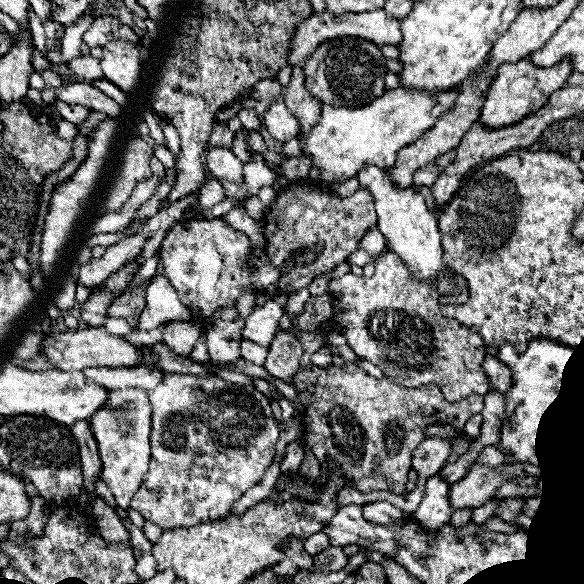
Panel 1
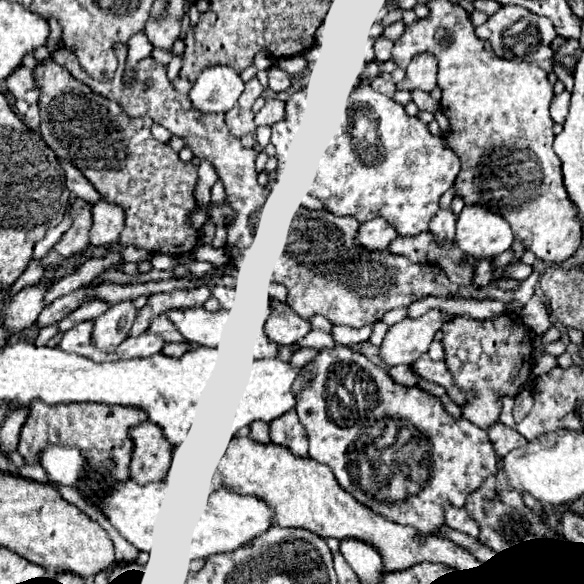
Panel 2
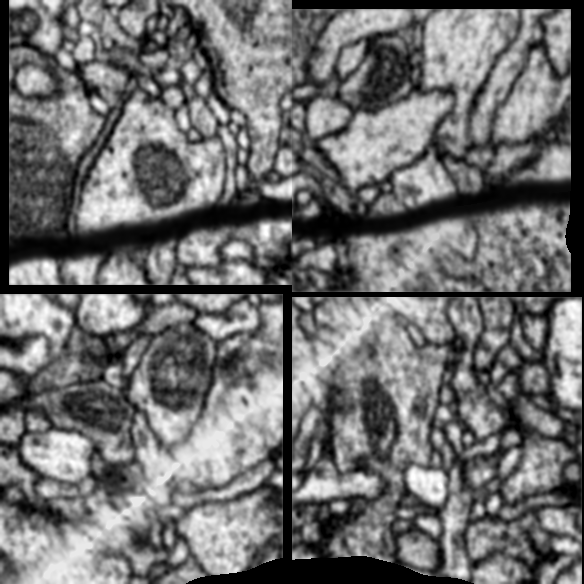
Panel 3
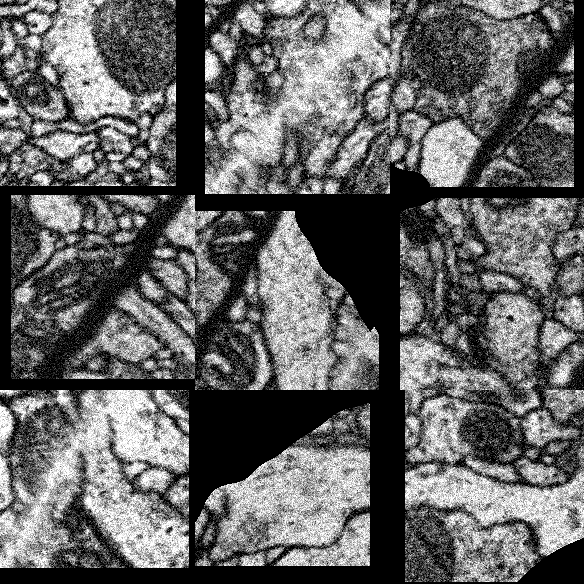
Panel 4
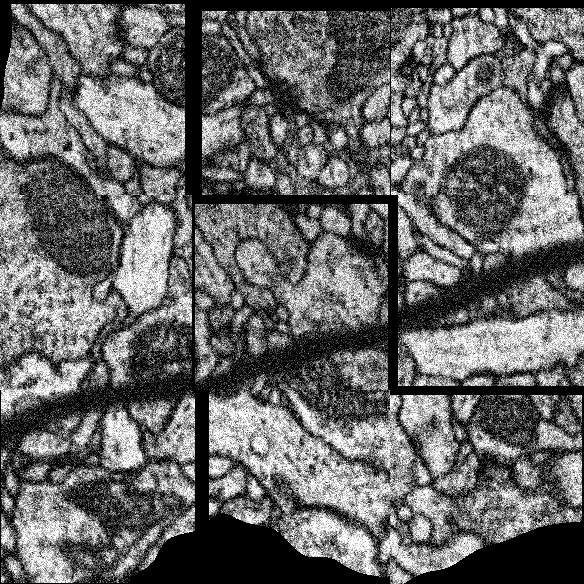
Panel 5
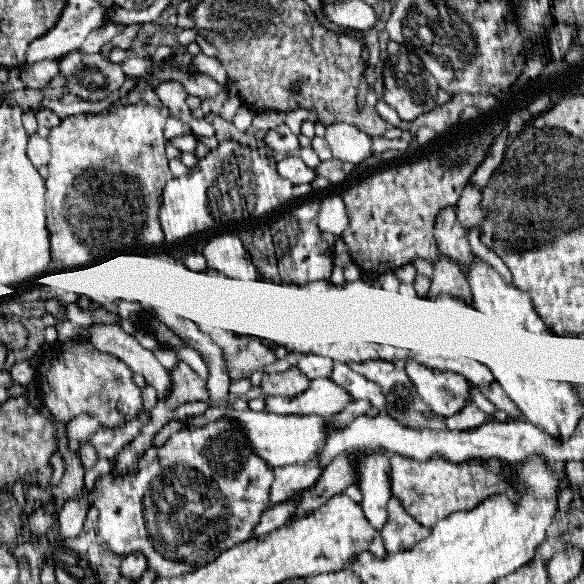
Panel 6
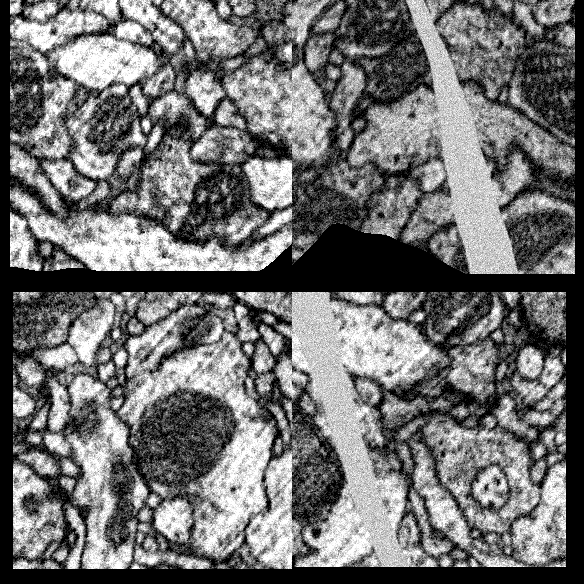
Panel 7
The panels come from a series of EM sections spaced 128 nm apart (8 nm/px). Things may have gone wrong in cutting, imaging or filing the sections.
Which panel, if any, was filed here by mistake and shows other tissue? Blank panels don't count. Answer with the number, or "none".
none

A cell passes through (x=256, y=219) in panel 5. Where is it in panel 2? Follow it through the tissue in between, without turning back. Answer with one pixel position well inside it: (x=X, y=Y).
(x=131, y=169)

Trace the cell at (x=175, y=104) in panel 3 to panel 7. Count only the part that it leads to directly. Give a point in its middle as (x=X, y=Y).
(x=193, y=326)

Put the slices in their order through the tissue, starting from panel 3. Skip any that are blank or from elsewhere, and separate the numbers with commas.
3, 1, 5, 7, 4, 6, 2

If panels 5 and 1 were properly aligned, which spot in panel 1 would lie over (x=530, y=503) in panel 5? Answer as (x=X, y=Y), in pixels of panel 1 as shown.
(x=27, y=524)

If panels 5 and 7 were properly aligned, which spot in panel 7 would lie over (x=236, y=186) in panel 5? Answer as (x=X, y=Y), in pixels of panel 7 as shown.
(x=476, y=419)

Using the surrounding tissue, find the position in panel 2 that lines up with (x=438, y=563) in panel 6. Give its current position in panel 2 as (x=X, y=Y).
(x=115, y=500)

